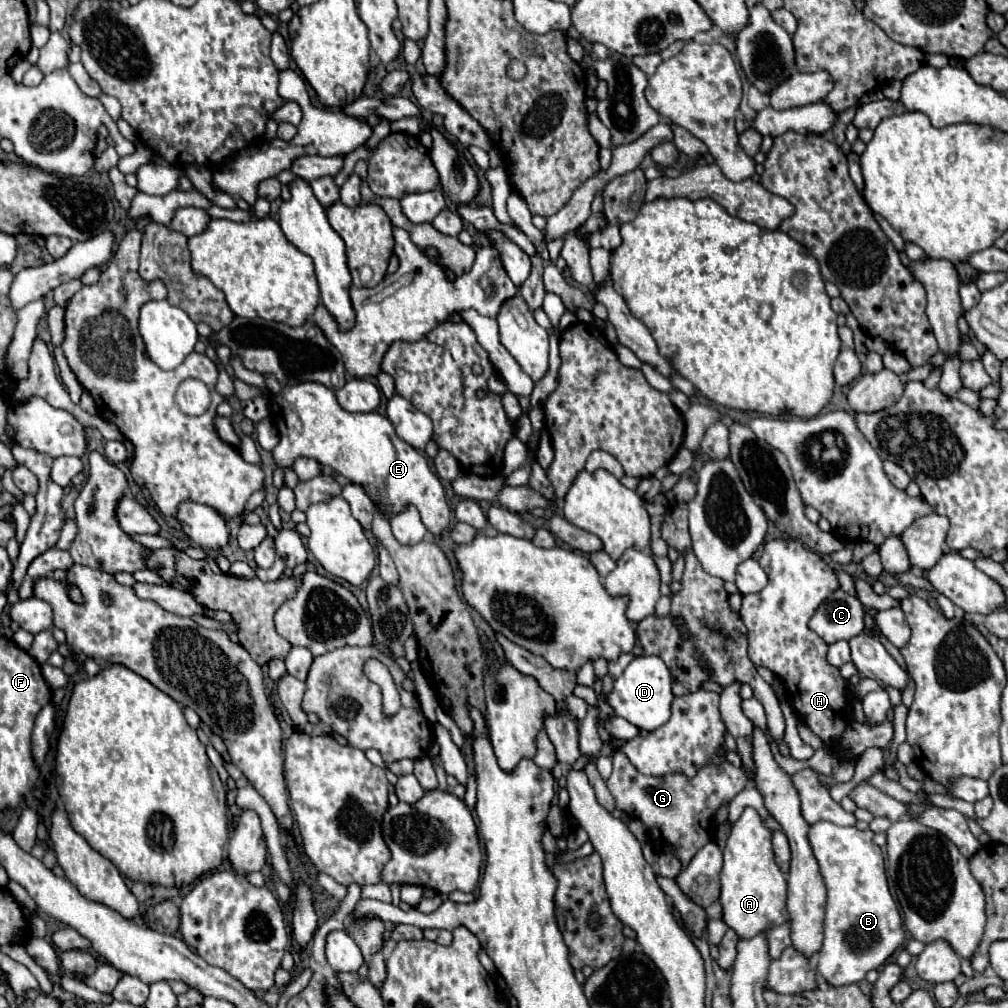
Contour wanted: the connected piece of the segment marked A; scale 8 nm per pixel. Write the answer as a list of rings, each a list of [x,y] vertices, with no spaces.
[[[746,809],[742,817],[732,823],[730,837],[724,847],[724,865],[720,871],[720,905],[722,921],[736,931],[740,939],[752,939],[760,933],[786,923],[786,893],[788,883],[784,873],[774,861],[772,853],[772,831],[762,825],[760,815],[754,809]]]

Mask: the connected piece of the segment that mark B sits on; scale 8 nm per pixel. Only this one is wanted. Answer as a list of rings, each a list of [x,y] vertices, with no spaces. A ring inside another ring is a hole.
[[[818,821],[810,825],[808,831],[808,841],[828,891],[818,973],[830,985],[862,981],[870,969],[882,967],[906,939],[899,907],[888,889],[882,849],[872,839],[874,833],[870,829],[860,831],[856,827],[840,827],[830,821]]]

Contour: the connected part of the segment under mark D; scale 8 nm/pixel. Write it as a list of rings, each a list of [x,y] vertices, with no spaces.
[[[634,657],[632,663],[624,669],[624,673],[614,681],[612,691],[606,695],[608,705],[614,709],[616,717],[622,717],[636,725],[638,729],[656,731],[670,719],[672,705],[672,677],[668,667],[660,657]]]

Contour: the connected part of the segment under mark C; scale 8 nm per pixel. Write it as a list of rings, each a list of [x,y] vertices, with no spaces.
[[[836,589],[818,607],[808,627],[828,645],[840,639],[852,639],[864,631],[864,605],[858,597]]]

